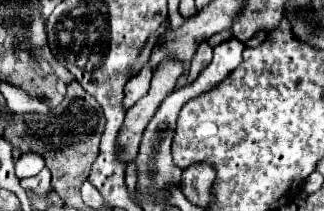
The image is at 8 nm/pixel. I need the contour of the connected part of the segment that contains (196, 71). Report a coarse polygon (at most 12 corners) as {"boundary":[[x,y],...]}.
{"boundary":[[206,42],[198,46],[188,82],[196,80],[212,60],[212,46]]}

